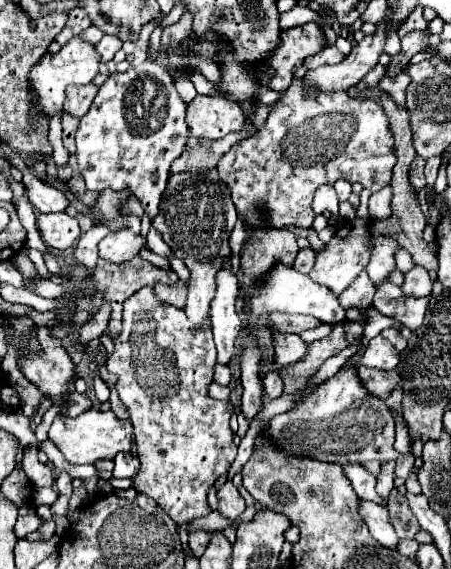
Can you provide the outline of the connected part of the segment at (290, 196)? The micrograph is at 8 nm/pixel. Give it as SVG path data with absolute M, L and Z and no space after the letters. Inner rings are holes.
M294 79L290 89L284 93L284 97L276 103L276 107L270 111L266 123L256 131L254 137L250 139L242 139L238 141L220 161L218 161L218 173L220 173L220 179L226 181L226 185L230 187L232 191L232 199L234 199L234 205L236 209L240 211L240 215L244 217L246 223L256 223L258 219L258 227L260 227L260 221L264 221L264 227L274 227L274 229L282 229L282 227L310 227L312 225L312 219L314 219L314 213L310 209L312 205L312 197L314 197L314 191L320 187L320 185L334 185L338 179L346 179L350 183L358 181L362 183L362 187L370 189L372 193L374 191L380 191L384 185L390 183L390 177L392 177L392 167L396 163L396 155L394 155L394 133L390 131L390 123L388 123L388 117L382 109L382 105L378 105L374 99L352 99L348 97L346 91L320 91L314 93L316 97L310 99L308 95L308 89L306 89L306 83L302 79Z

